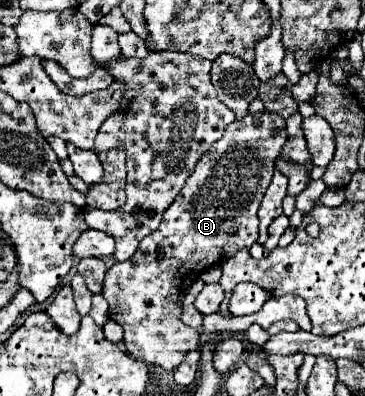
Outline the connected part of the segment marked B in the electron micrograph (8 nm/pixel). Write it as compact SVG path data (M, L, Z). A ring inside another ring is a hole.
M270 112L246 114L242 120L232 122L224 136L212 144L212 148L198 160L188 184L180 190L180 196L168 206L160 228L146 236L132 260L114 264L108 268L104 278L102 296L108 302L110 320L118 322L124 328L124 344L130 354L140 358L146 364L158 364L166 370L174 370L182 364L184 356L190 350L200 346L198 330L186 326L180 320L182 300L190 284L204 272L208 266L221 263L234 256L242 248L250 248L258 240L258 206L262 196L272 180L274 162L280 156L280 148L286 140L286 124L280 116Z

